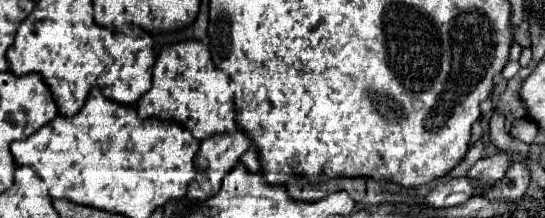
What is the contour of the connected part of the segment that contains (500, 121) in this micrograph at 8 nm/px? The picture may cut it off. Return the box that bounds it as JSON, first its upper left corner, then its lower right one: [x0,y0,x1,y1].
[490,114,528,154]

